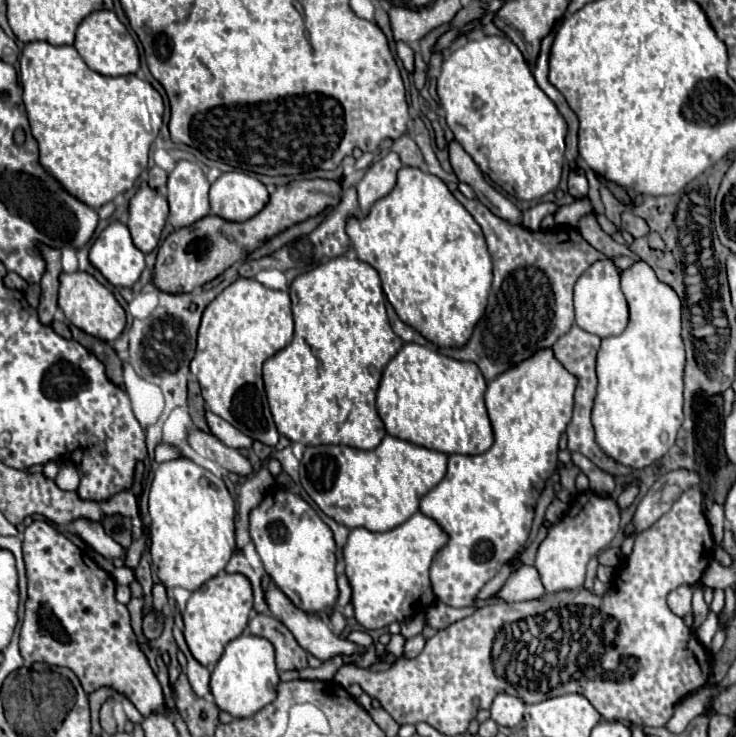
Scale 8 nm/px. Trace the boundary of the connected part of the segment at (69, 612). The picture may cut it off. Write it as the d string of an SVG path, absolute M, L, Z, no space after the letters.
M34 521L26 527L24 561L28 573L28 601L20 631L24 661L70 667L86 693L108 685L130 697L142 717L170 713L162 685L130 627L130 613L114 597L116 583L112 575L102 571L82 549L46 521Z

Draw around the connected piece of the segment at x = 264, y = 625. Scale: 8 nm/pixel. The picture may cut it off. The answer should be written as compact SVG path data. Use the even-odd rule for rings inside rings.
M254 615L248 623L248 631L256 637L268 639L274 645L278 671L288 671L288 669L300 671L300 669L308 667L308 661L306 661L308 653L298 645L294 635L276 617Z

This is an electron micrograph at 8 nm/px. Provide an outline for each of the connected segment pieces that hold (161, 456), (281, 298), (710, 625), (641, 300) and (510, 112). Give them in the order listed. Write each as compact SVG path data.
M158 445L156 447L156 463L164 463L164 461L170 461L174 457L180 457L178 449L168 447L168 445Z
M240 277L234 283L230 283L204 311L202 323L197 334L196 355L190 363L192 375L196 375L202 397L206 401L206 409L234 425L238 431L244 435L262 441L268 447L276 447L278 443L278 429L272 421L266 393L264 393L264 383L262 383L262 363L284 349L290 339L292 339L292 311L290 311L290 297L286 291L274 291L264 287L262 283L254 279Z
M710 611L706 620L700 625L700 627L695 631L697 638L706 647L709 648L712 639L717 631L718 618L717 615Z
M638 261L630 269L622 271L622 291L628 301L630 321L620 335L602 339L596 355L598 389L592 407L592 425L596 431L596 443L600 449L620 465L632 469L644 469L660 459L676 441L682 425L682 375L684 375L684 345L680 337L680 299L674 289L658 281L654 271L646 263Z
M488 35L450 51L442 61L442 73L438 77L436 89L440 105L446 111L446 123L456 141L474 159L480 171L498 183L508 195L532 201L558 187L564 165L566 121L556 109L554 101L538 87L530 65L508 37Z

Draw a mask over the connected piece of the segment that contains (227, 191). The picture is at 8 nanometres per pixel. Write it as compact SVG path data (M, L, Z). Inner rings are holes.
M242 171L222 173L210 187L210 209L226 221L246 221L268 203L264 183Z

